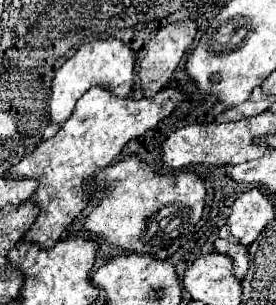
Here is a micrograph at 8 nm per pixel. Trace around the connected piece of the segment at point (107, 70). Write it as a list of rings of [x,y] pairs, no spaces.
[[[92,40],[88,44],[82,44],[78,52],[66,60],[52,82],[52,96],[50,96],[50,118],[56,124],[64,124],[70,114],[74,112],[74,106],[78,98],[84,96],[92,86],[102,86],[110,90],[116,96],[128,96],[134,86],[134,64],[136,64],[136,52],[122,40]]]

